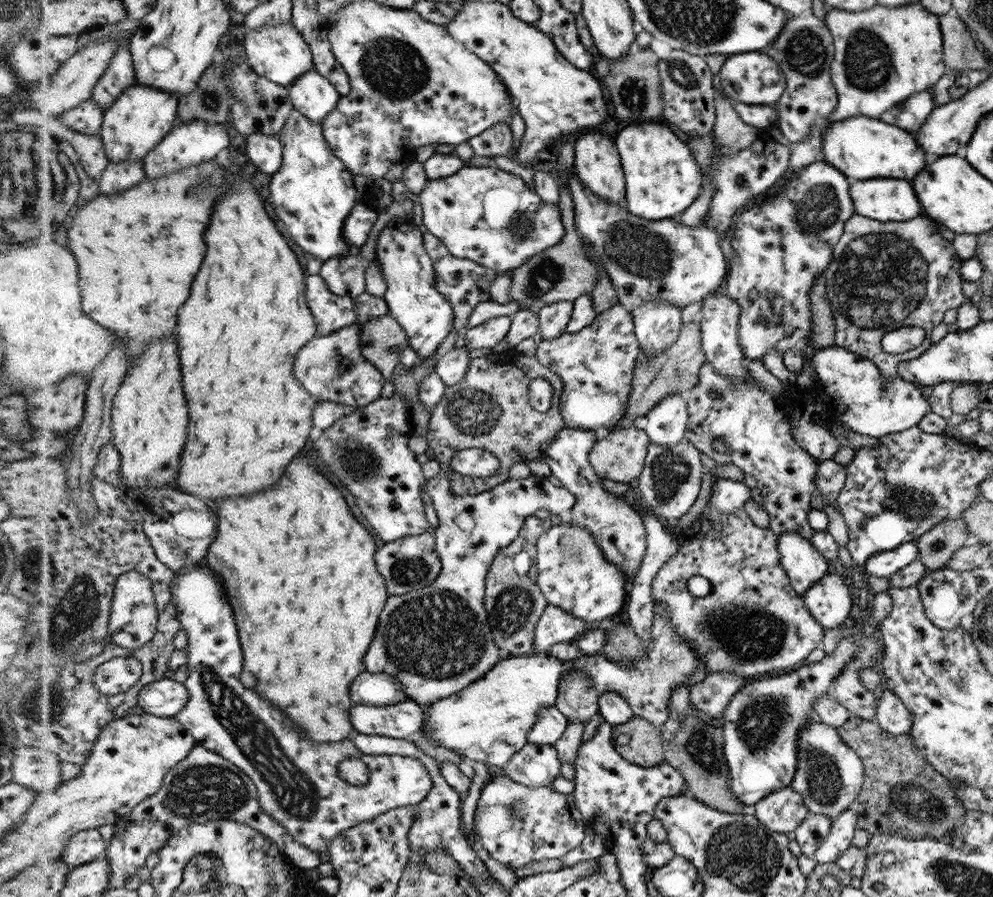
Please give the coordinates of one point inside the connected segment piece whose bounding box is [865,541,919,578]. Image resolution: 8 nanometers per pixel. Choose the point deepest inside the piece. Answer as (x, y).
(884, 564)

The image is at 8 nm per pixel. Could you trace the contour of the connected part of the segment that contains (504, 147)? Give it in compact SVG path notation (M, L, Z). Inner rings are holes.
M498 122L484 133L475 136L475 139L468 141L468 144L472 146L476 156L486 156L486 158L507 156L516 160L517 150L510 152L513 139L510 125Z

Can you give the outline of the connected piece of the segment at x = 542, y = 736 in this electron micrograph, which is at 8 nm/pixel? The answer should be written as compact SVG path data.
M556 706L542 709L527 734L527 742L534 745L555 746L566 732L568 718Z

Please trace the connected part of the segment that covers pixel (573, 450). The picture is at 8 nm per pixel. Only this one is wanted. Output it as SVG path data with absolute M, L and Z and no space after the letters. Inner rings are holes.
M566 426L551 440L545 460L553 475L562 482L562 487L575 496L575 503L564 516L565 520L589 530L595 538L596 545L604 552L604 558L620 568L631 586L647 550L646 524L642 515L628 503L604 489L603 478L596 474L595 466L589 464L587 452L595 448L598 439L600 439L599 432L585 432Z

